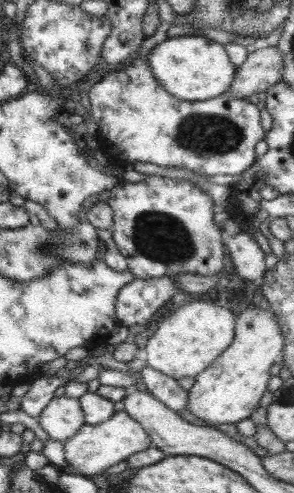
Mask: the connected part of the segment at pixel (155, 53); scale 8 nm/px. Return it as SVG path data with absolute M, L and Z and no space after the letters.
M198 33L168 37L156 44L144 60L168 92L186 101L203 101L226 93L234 81L237 69L228 59L222 44Z

